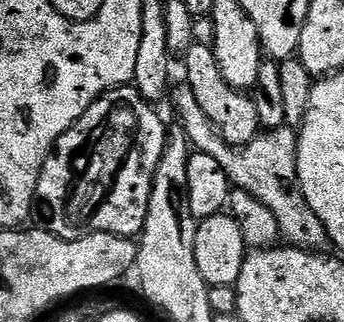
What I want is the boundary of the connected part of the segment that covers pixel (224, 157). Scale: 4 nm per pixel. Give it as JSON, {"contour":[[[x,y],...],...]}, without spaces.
{"contour":[[[182,87],[178,93],[178,113],[182,116],[181,132],[186,134],[191,146],[197,152],[212,155],[212,159],[224,167],[224,175],[228,175],[233,188],[256,195],[256,199],[276,215],[280,234],[285,240],[286,237],[290,240],[287,242],[291,246],[318,251],[327,244],[324,223],[320,223],[316,211],[308,207],[308,199],[304,199],[304,191],[298,182],[298,134],[293,128],[262,131],[252,143],[241,147],[230,145],[219,135],[208,115],[200,111],[200,103],[196,103],[196,95],[192,95],[189,87]]]}

